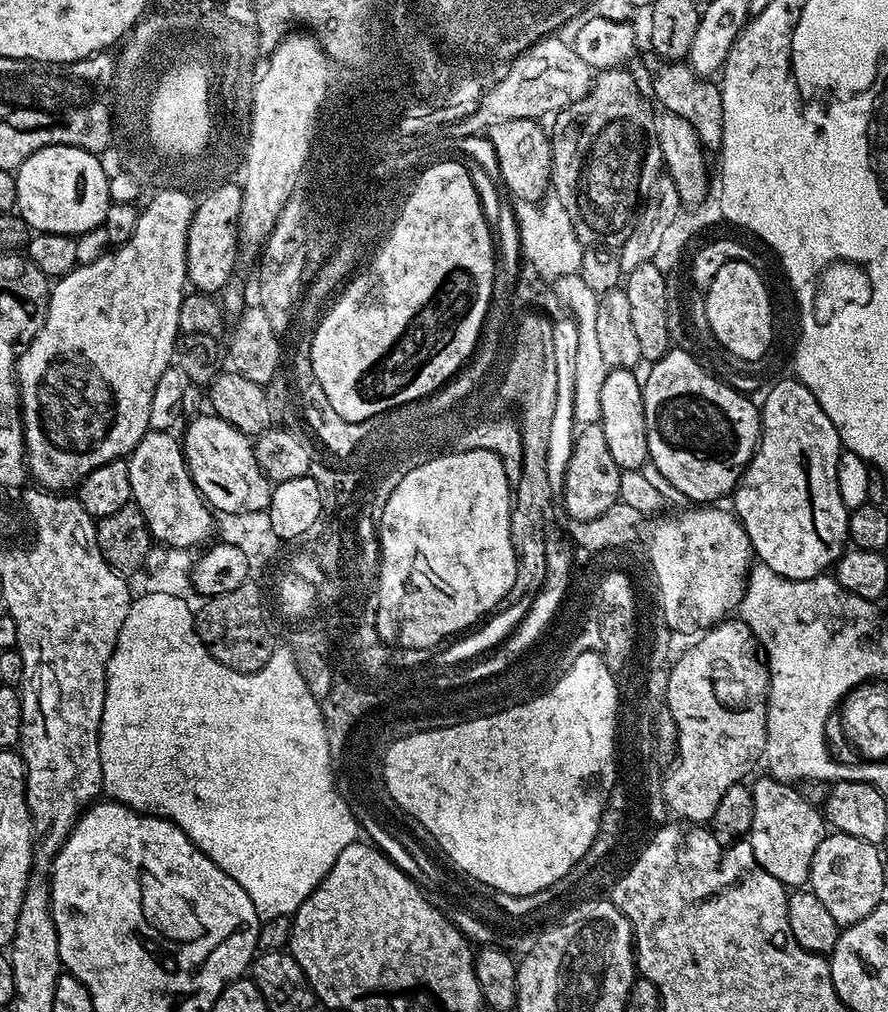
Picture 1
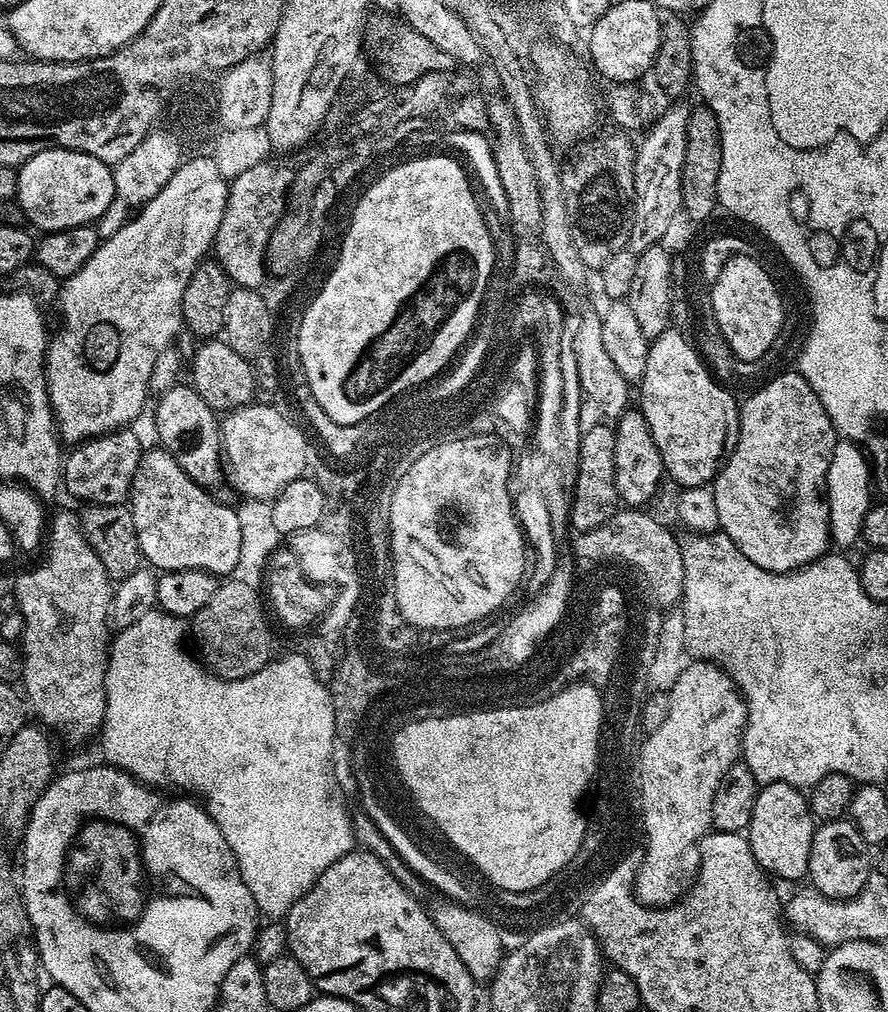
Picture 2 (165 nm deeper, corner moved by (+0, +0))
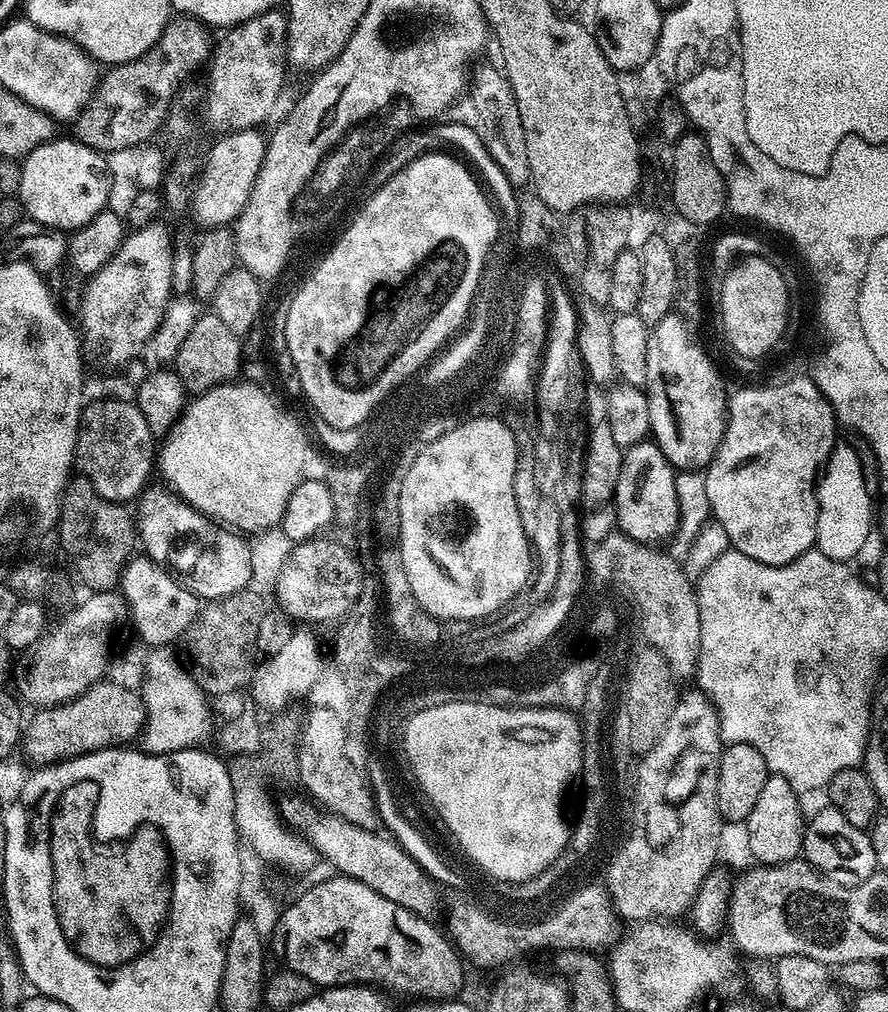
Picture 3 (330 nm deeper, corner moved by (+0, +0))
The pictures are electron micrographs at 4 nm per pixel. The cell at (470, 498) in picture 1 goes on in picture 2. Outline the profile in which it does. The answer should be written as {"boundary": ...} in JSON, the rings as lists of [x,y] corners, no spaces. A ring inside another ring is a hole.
{"boundary":[[[474,436],[468,438],[462,438],[461,441],[446,442],[444,445],[440,445],[436,449],[432,449],[422,454],[421,458],[414,462],[410,466],[406,474],[402,475],[401,480],[398,482],[397,489],[394,490],[393,501],[390,505],[390,516],[389,516],[389,534],[391,539],[391,566],[392,566],[392,578],[393,578],[393,590],[396,593],[397,598],[397,608],[401,612],[402,618],[407,624],[411,624],[416,630],[427,630],[432,634],[437,634],[437,632],[444,632],[447,628],[462,628],[458,630],[464,630],[467,624],[472,624],[475,620],[480,620],[483,616],[488,616],[491,612],[496,612],[504,603],[508,600],[508,595],[511,594],[515,588],[519,589],[521,587],[522,581],[524,579],[524,574],[526,571],[526,541],[524,539],[524,534],[520,530],[520,521],[516,519],[516,510],[514,507],[514,501],[512,499],[512,494],[510,491],[510,477],[512,475],[512,469],[514,465],[512,462],[512,454],[509,447],[503,443],[499,438],[494,436]]]}

